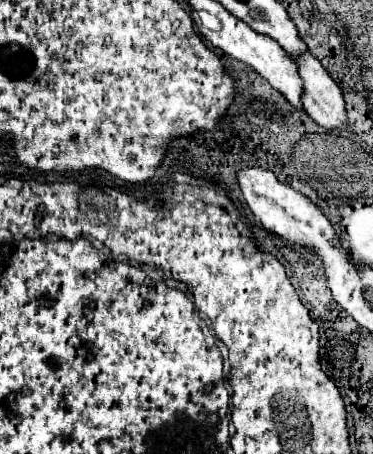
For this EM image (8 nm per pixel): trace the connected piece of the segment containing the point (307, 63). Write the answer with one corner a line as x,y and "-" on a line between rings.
308,51
300,59
292,59
304,83
304,109
324,129
342,129
346,123
346,109
340,87
328,71

